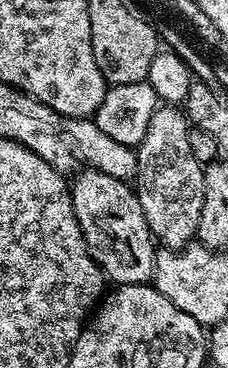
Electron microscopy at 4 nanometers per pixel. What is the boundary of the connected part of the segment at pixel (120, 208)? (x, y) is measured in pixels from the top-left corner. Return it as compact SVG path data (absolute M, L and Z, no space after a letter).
M86 172L71 181L72 205L84 240L105 277L111 283L113 280L113 285L149 283L154 263L154 236L148 229L135 191L118 179L109 181L108 177L107 174Z

